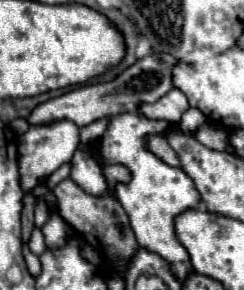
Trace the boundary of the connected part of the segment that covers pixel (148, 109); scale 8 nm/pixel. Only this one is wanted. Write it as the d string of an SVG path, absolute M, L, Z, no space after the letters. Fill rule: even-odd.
M173 87L167 95L163 95L159 101L155 103L143 103L139 105L137 113L147 117L147 119L163 119L163 121L169 121L169 123L179 123L181 115L189 109L187 105L187 97L177 89Z

